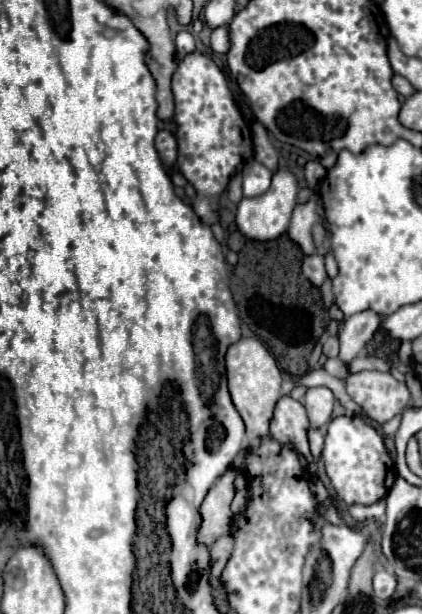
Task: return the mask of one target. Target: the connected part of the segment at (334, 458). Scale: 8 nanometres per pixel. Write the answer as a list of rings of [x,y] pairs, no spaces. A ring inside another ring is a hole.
[[[353,415],[335,417],[329,423],[321,457],[325,463],[325,473],[345,505],[373,505],[381,501],[397,477],[393,461],[383,445],[383,437],[363,419]]]

